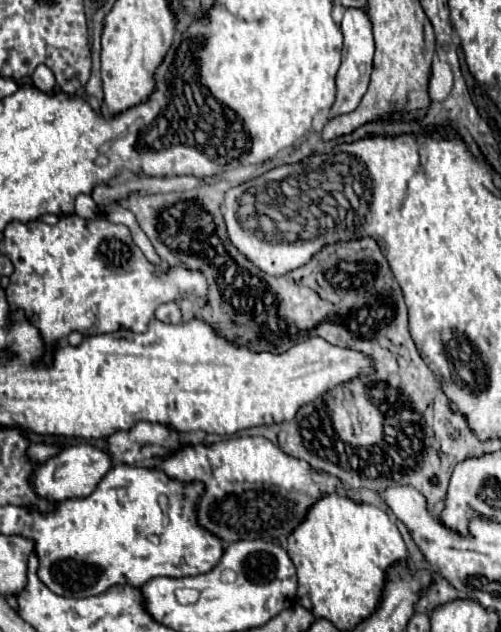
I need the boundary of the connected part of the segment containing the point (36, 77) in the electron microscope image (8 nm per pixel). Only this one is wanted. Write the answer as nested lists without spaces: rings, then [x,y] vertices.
[[[39,65],[39,67],[35,69],[35,73],[31,75],[31,83],[33,83],[33,87],[37,87],[39,91],[43,91],[43,93],[47,93],[47,95],[53,95],[53,93],[57,91],[55,75],[53,75],[51,69],[45,67],[45,65]]]

